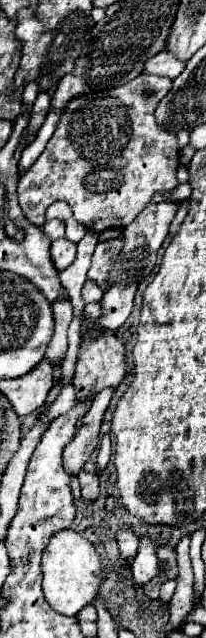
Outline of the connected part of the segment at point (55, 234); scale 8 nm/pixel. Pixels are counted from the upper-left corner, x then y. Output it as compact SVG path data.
M50 219L50 221L46 221L46 223L42 225L42 229L44 229L44 233L46 233L52 241L56 241L56 239L64 237L66 225L64 225L62 219Z

